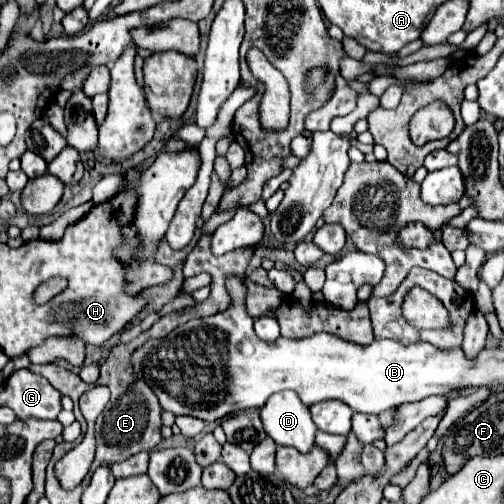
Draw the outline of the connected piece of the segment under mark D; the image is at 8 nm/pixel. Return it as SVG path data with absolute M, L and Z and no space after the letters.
M278 392L272 394L268 398L268 402L262 406L260 410L262 416L262 424L266 434L280 446L292 446L300 452L308 452L314 446L314 434L316 434L316 426L310 418L310 408L306 404L302 404L302 400L298 398L298 394L294 392Z

